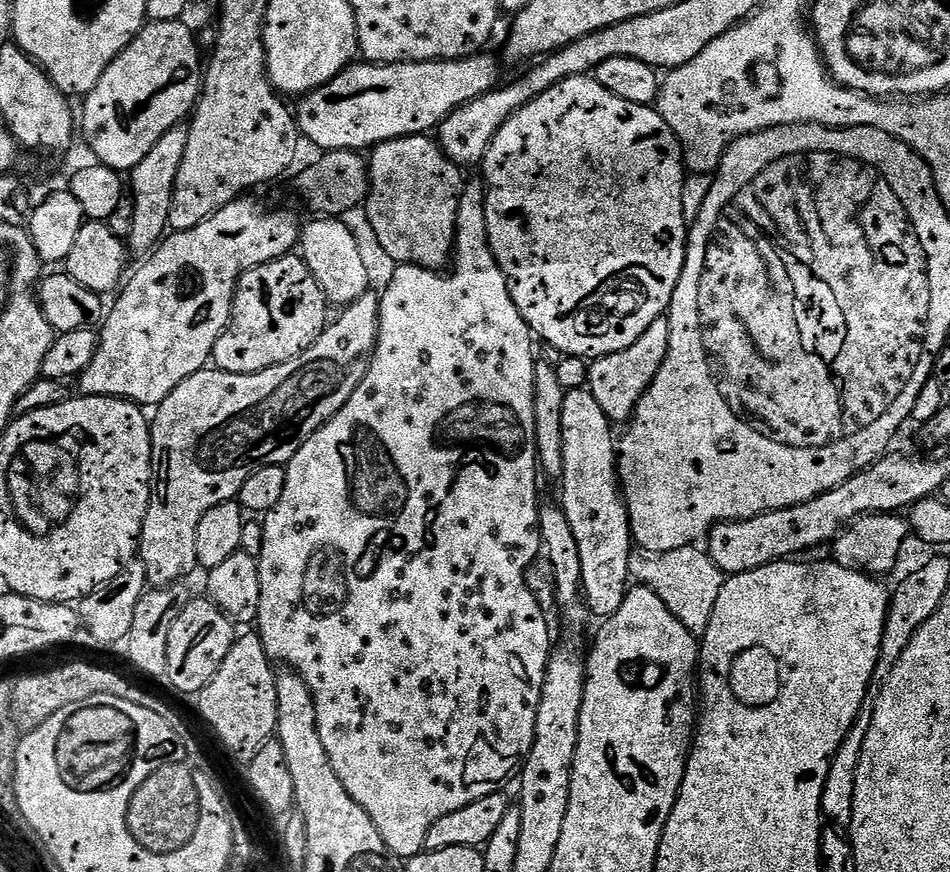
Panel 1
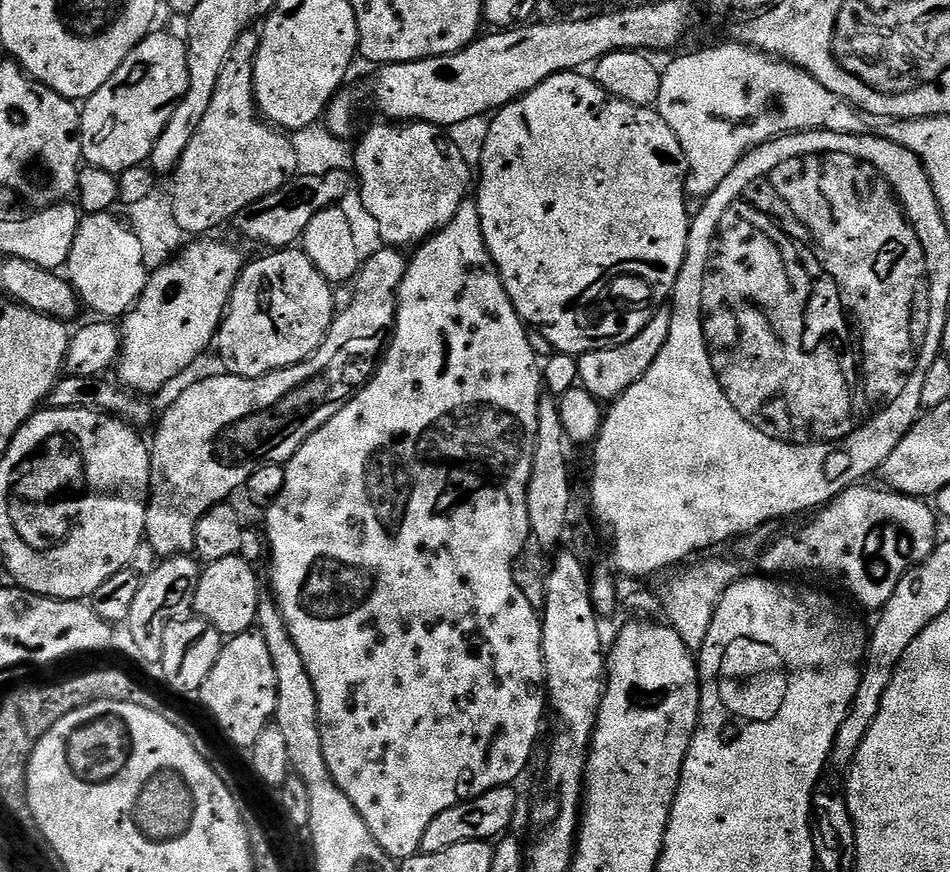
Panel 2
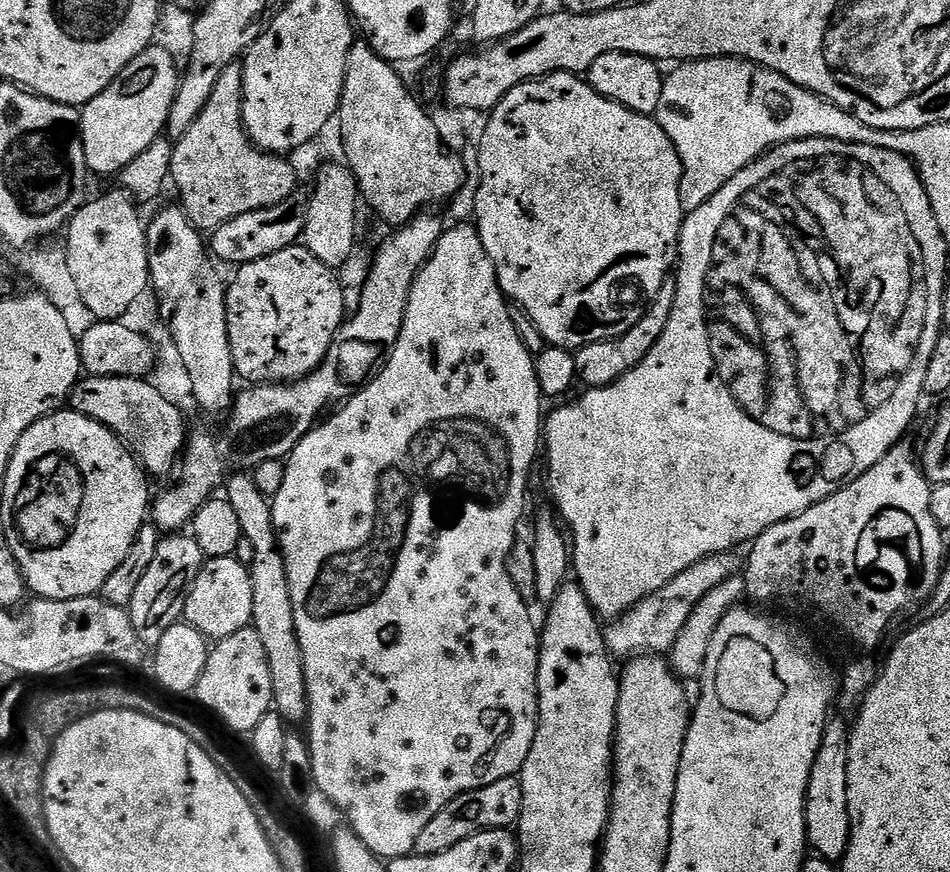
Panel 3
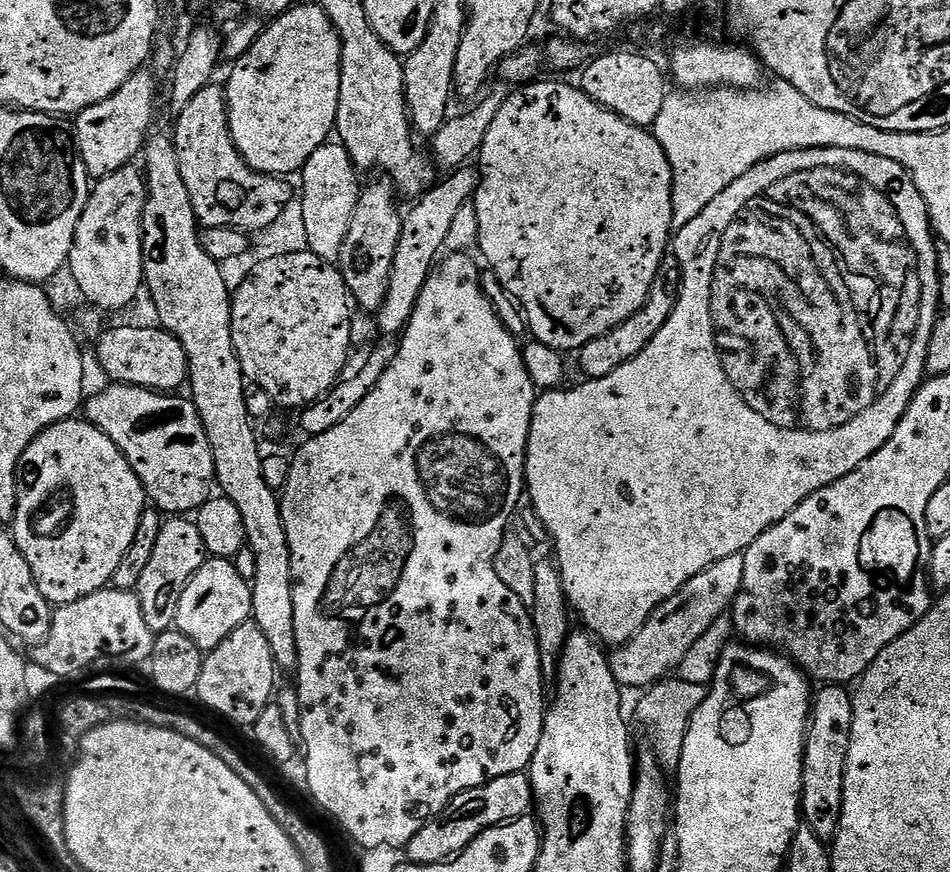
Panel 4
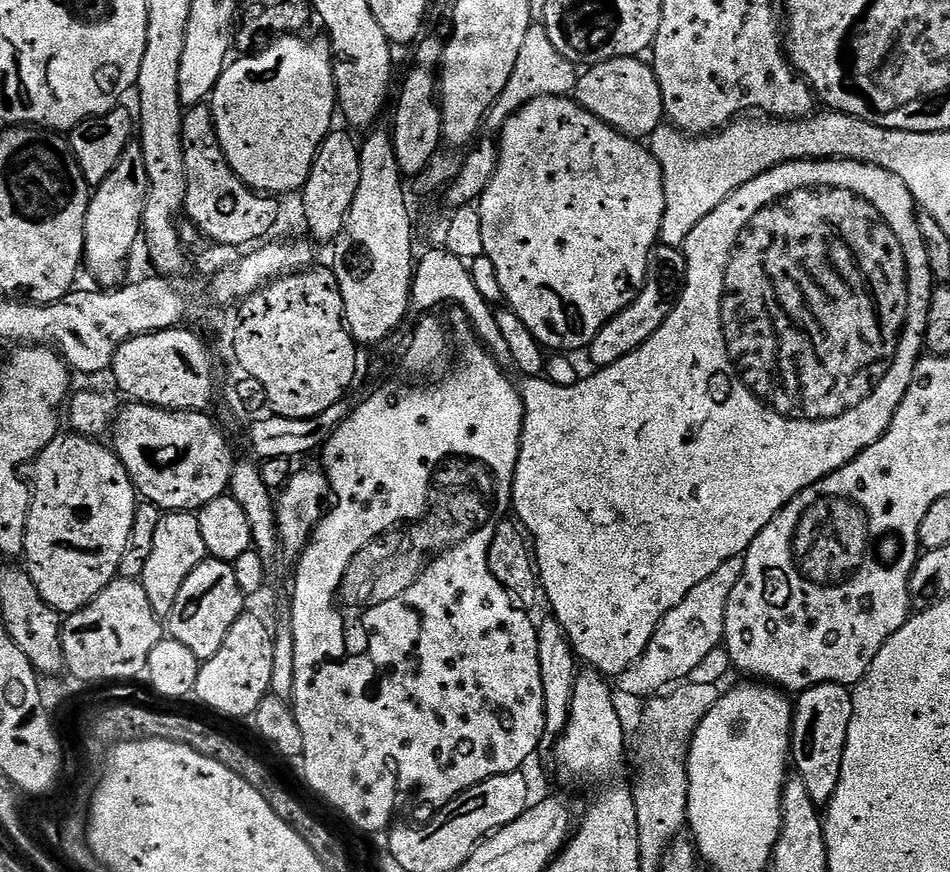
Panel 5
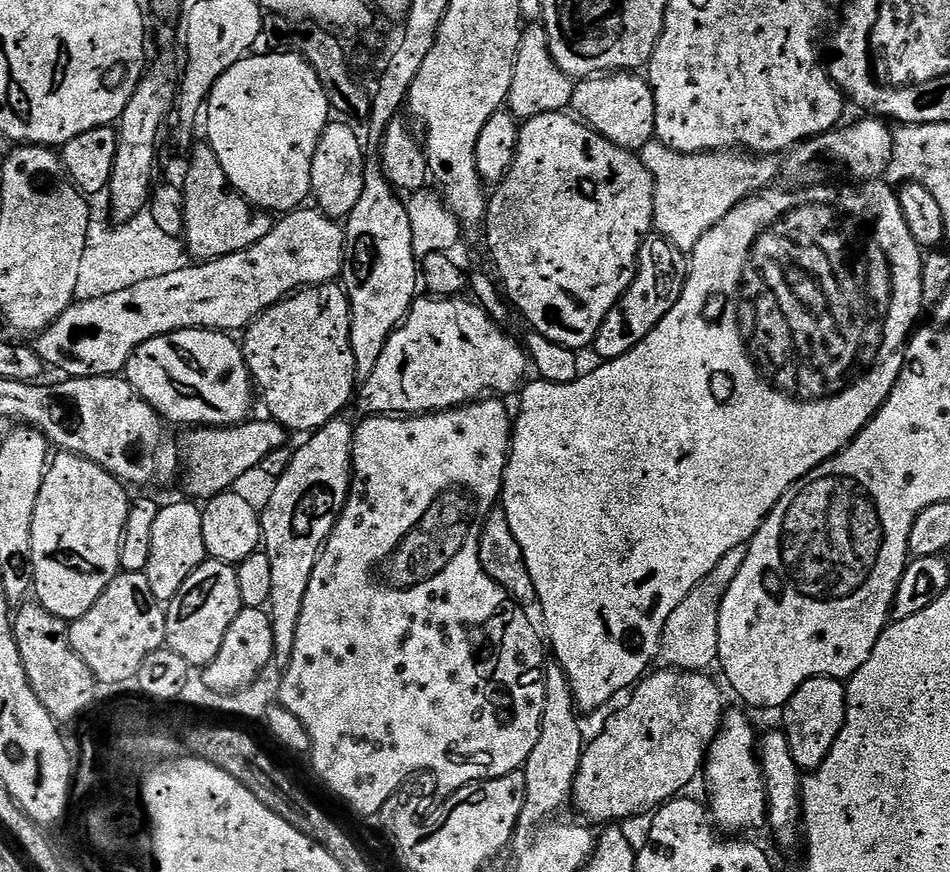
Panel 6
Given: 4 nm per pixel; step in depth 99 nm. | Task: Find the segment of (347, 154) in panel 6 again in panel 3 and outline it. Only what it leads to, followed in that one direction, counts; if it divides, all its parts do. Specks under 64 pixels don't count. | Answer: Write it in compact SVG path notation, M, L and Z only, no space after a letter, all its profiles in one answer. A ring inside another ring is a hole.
M328 164L316 176L316 189L311 189L308 201L308 213L304 223L304 234L302 237L303 247L318 258L326 267L339 270L352 256L356 248L356 203L361 203L360 187L356 184L354 174L343 164Z

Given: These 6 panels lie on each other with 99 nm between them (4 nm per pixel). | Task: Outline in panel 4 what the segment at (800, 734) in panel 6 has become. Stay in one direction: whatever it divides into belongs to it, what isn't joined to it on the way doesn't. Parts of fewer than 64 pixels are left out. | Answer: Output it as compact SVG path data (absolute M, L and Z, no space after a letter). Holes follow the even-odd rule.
M824 686L810 704L808 736L804 739L804 785L800 795L803 823L818 838L828 842L836 835L842 818L846 754L850 750L850 730L854 722L852 692L844 686Z

